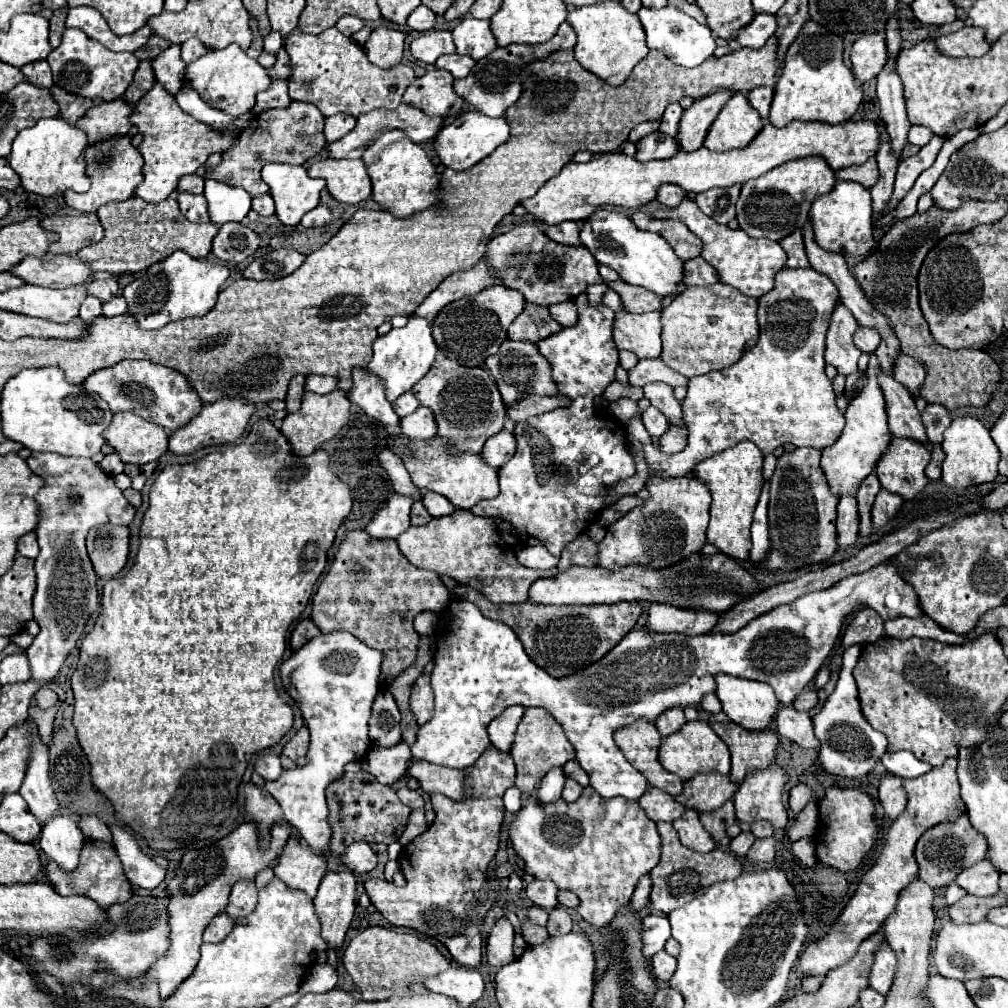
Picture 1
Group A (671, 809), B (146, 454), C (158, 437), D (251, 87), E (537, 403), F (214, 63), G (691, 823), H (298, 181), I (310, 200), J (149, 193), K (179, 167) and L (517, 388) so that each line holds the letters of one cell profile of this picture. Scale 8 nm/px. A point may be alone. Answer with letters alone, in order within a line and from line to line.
A
B C
D F
E
G
H I
J K
L

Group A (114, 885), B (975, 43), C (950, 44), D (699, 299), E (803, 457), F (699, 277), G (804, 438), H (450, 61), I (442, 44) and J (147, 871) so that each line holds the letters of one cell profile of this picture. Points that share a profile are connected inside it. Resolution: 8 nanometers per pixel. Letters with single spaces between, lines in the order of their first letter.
A
B C
D
E
F
G
H
I
J

